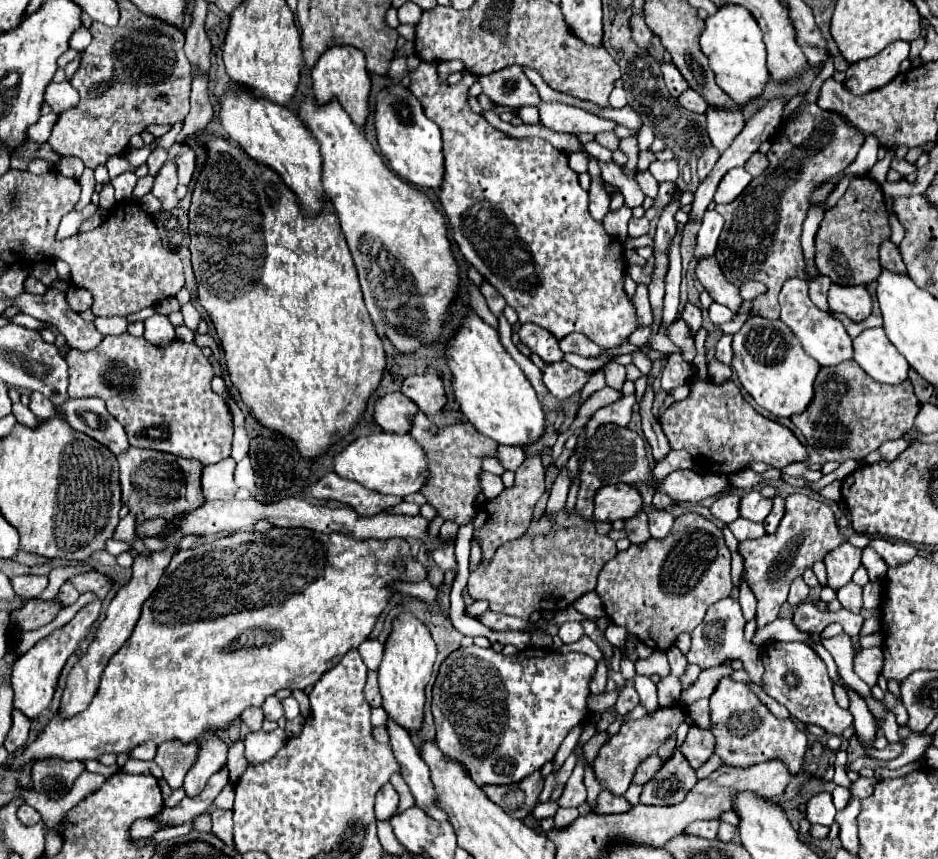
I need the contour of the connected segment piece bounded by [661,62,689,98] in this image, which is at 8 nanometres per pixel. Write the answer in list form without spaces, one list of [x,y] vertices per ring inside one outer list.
[[[661,62],[661,72],[663,72],[663,78],[665,78],[665,84],[671,92],[673,98],[679,98],[685,90],[689,90],[689,84],[687,80],[681,76],[681,72],[673,66],[673,62]]]

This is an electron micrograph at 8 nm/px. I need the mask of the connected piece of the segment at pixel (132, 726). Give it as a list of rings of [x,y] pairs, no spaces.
[[[271,528],[269,532],[237,532],[225,538],[219,538],[215,542],[205,542],[195,548],[177,552],[163,578],[161,584],[155,588],[155,592],[149,596],[149,600],[143,604],[141,618],[127,640],[127,644],[111,658],[107,668],[103,670],[101,684],[97,694],[93,696],[91,704],[85,708],[85,712],[61,720],[59,716],[53,718],[45,730],[37,736],[37,740],[15,758],[11,770],[19,770],[25,762],[31,760],[43,760],[43,758],[63,758],[63,760],[87,760],[87,758],[99,758],[101,754],[121,754],[129,752],[141,742],[153,740],[155,744],[163,744],[169,740],[179,740],[179,742],[195,742],[201,738],[209,728],[215,728],[217,732],[227,730],[235,718],[243,714],[245,708],[249,706],[261,706],[267,696],[273,696],[281,688],[289,690],[303,690],[307,686],[315,686],[319,678],[337,666],[341,658],[351,650],[357,648],[361,642],[365,642],[385,610],[387,602],[393,596],[393,582],[421,582],[427,578],[425,568],[421,562],[417,562],[411,556],[411,548],[405,540],[393,538],[393,540],[355,540],[355,538],[343,538],[343,534],[321,534],[313,532],[307,528]]]

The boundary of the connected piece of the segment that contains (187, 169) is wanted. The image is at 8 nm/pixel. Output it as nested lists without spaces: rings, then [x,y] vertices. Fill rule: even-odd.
[[[189,150],[189,152],[183,152],[181,156],[177,156],[177,174],[179,174],[179,184],[189,184],[191,182],[191,176],[195,172],[195,152]]]

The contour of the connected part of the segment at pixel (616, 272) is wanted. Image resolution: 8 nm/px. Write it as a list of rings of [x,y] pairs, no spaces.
[[[421,62],[419,68],[415,72],[409,72],[409,78],[411,78],[411,84],[409,84],[409,90],[411,94],[421,102],[423,106],[423,112],[429,120],[433,120],[441,134],[443,134],[443,154],[445,154],[445,180],[443,180],[443,186],[441,186],[441,204],[443,204],[443,210],[447,214],[447,220],[449,220],[449,226],[451,226],[451,232],[453,232],[453,240],[457,242],[461,254],[465,256],[465,260],[475,266],[479,270],[479,274],[489,282],[493,284],[501,294],[503,298],[507,300],[507,304],[517,312],[519,316],[519,322],[533,322],[545,330],[549,330],[557,340],[565,338],[567,334],[571,332],[581,332],[585,334],[591,342],[595,342],[599,348],[615,348],[615,346],[621,346],[627,342],[627,338],[639,328],[639,322],[637,322],[637,314],[635,314],[635,306],[631,302],[631,298],[625,294],[625,262],[623,262],[623,244],[619,240],[615,240],[613,236],[609,236],[603,228],[603,224],[595,222],[587,210],[587,192],[579,186],[579,180],[577,180],[577,172],[573,172],[567,164],[567,154],[553,148],[549,142],[545,142],[543,138],[513,138],[513,136],[507,136],[505,132],[493,128],[481,114],[475,114],[471,110],[471,106],[467,104],[467,96],[469,96],[469,88],[479,82],[479,76],[473,76],[471,72],[463,72],[463,78],[459,84],[445,84],[439,80],[437,76],[437,66],[433,62]]]

